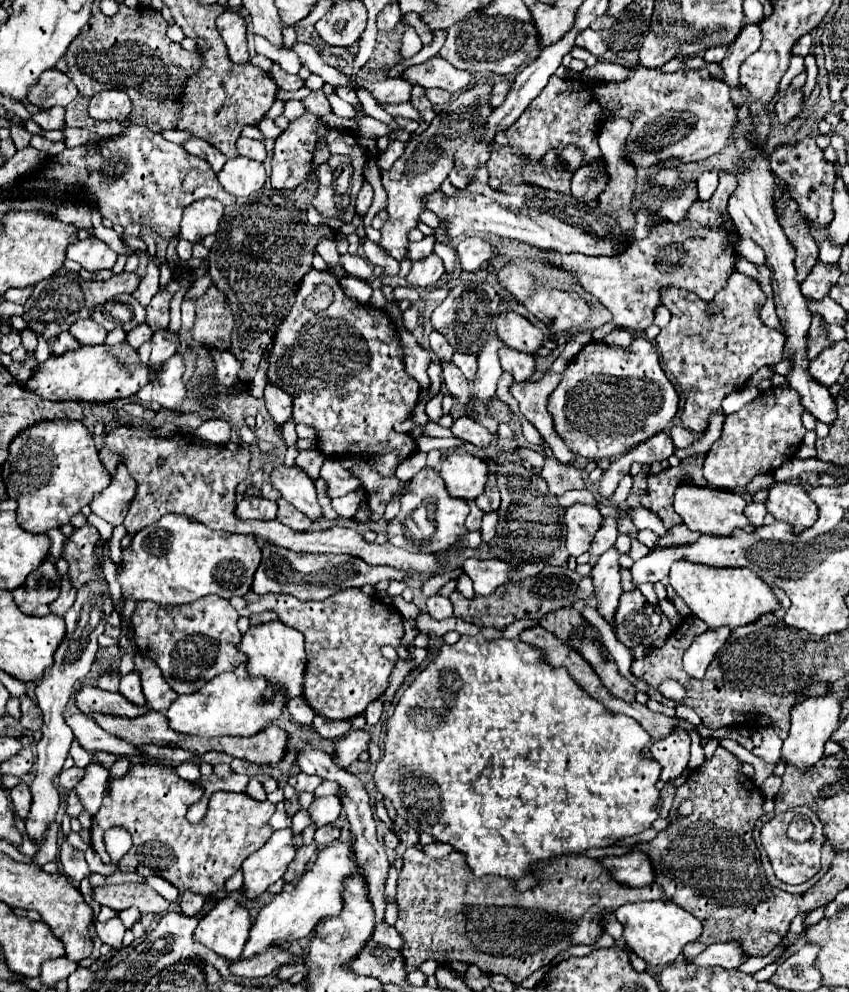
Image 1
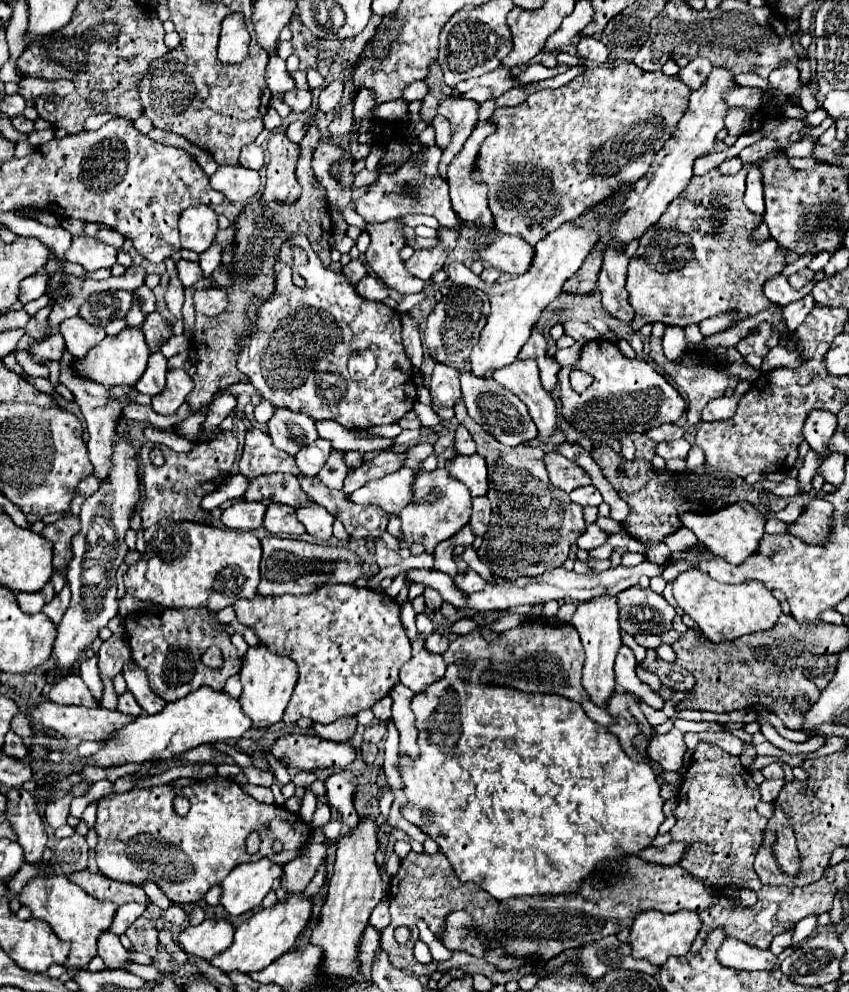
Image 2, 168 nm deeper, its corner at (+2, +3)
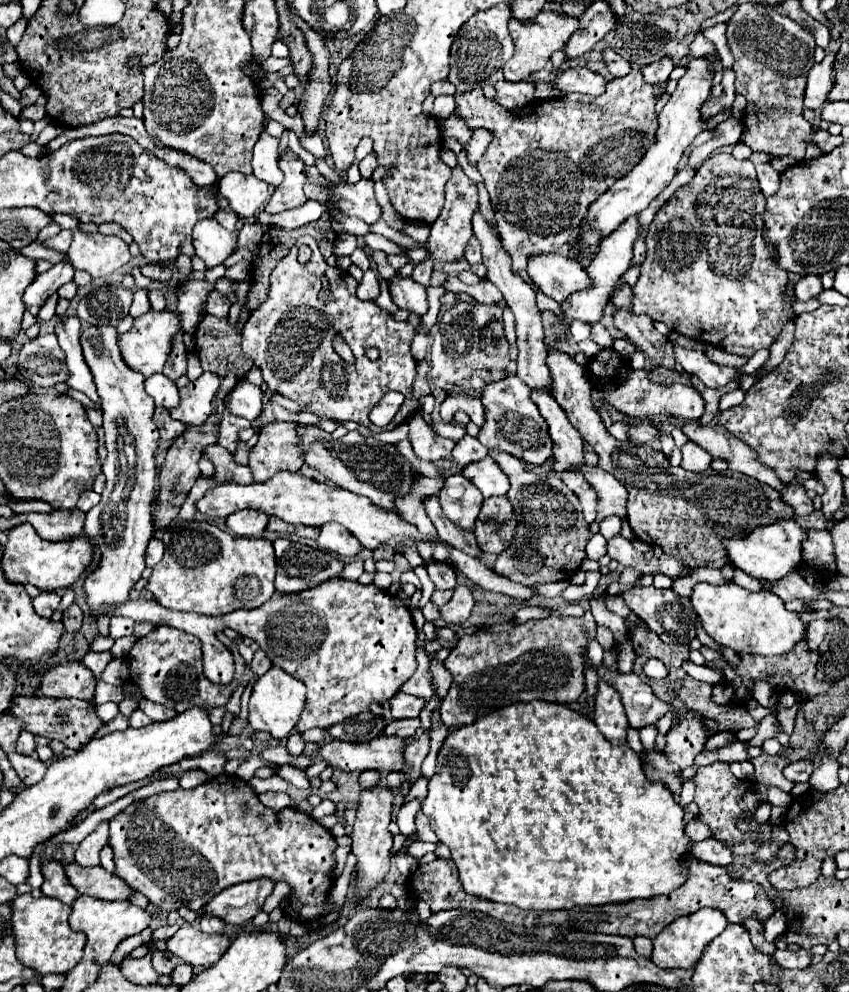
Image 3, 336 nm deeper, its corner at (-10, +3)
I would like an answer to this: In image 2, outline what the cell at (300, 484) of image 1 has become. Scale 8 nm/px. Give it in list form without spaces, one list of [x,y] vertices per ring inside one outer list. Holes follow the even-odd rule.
[[[308,499],[310,505],[296,509],[298,521],[306,527],[306,531],[318,539],[330,539],[332,537],[332,521],[334,517],[322,507],[320,503]]]

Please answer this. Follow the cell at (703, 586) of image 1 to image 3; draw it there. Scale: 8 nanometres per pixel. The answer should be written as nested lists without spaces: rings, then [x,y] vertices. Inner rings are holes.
[[[736,583],[730,585],[694,585],[692,593],[694,611],[700,615],[700,623],[706,633],[722,647],[728,647],[736,653],[758,653],[758,655],[784,655],[796,647],[798,641],[806,635],[804,621],[786,611],[780,597],[772,593],[750,593]]]

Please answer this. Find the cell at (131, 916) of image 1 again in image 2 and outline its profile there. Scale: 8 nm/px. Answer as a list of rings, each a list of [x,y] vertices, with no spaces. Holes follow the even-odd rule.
[[[138,917],[126,931],[128,939],[132,941],[136,951],[146,953],[148,957],[156,955],[156,943],[158,943],[158,931],[156,927],[146,919],[146,917]]]

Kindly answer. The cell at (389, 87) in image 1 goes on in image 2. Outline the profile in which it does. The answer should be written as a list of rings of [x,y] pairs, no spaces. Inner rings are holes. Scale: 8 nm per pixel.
[[[416,81],[416,83],[410,83],[404,91],[402,91],[402,99],[404,101],[420,101],[424,95],[428,93],[428,87],[424,81]]]

